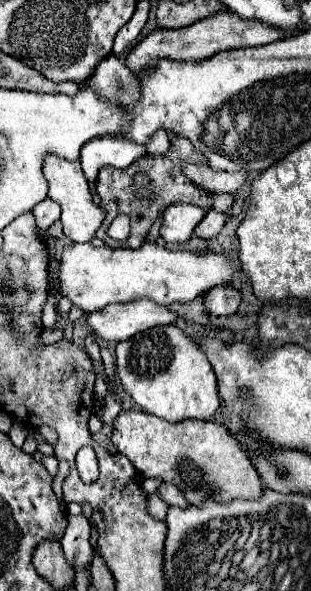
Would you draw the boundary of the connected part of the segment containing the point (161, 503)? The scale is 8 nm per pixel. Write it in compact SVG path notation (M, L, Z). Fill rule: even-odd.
M155 492L155 494L151 494L151 496L149 496L147 508L149 508L151 516L155 516L157 520L165 520L167 510L169 510L169 504L159 496L159 492Z

